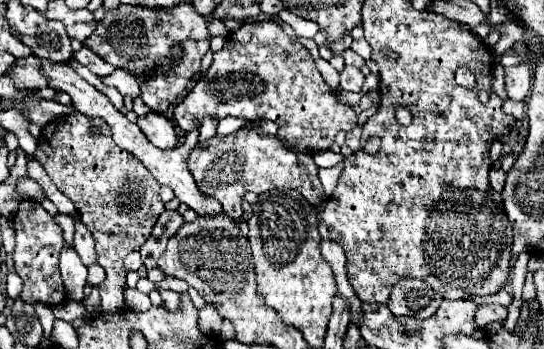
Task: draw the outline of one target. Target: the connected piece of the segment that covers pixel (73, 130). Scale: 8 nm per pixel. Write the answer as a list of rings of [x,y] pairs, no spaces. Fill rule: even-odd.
[[[78,111],[50,121],[38,137],[34,155],[54,185],[76,205],[80,221],[96,239],[98,263],[106,271],[106,279],[98,285],[102,311],[124,309],[122,283],[126,281],[126,271],[122,261],[130,251],[138,251],[146,243],[164,211],[158,195],[160,183],[136,157],[112,141],[110,127],[104,121],[90,119]],[[90,129],[96,129],[96,133],[90,135]]]

